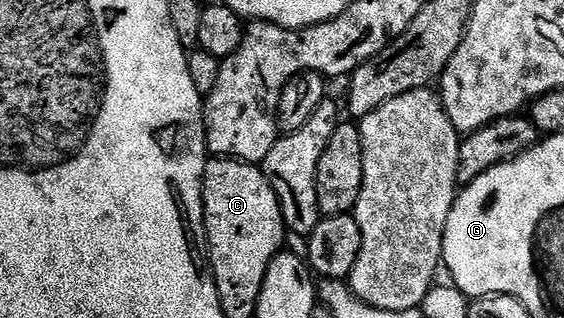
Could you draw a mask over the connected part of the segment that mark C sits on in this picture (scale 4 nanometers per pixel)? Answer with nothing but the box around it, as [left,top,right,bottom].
[205,158,285,301]

